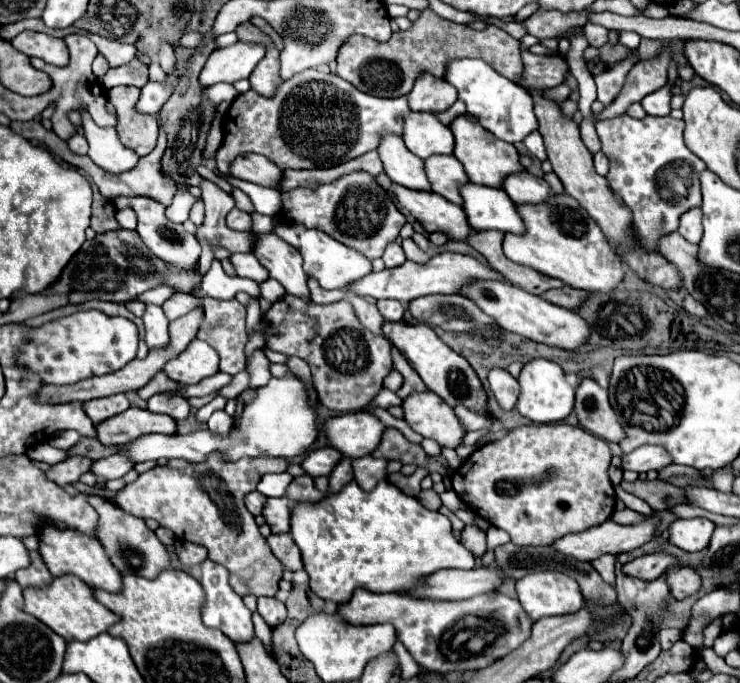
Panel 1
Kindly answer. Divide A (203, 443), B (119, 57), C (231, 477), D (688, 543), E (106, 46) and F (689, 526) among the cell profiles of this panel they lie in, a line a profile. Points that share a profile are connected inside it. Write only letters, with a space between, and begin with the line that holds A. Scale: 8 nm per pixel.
A
B E
C
D F

